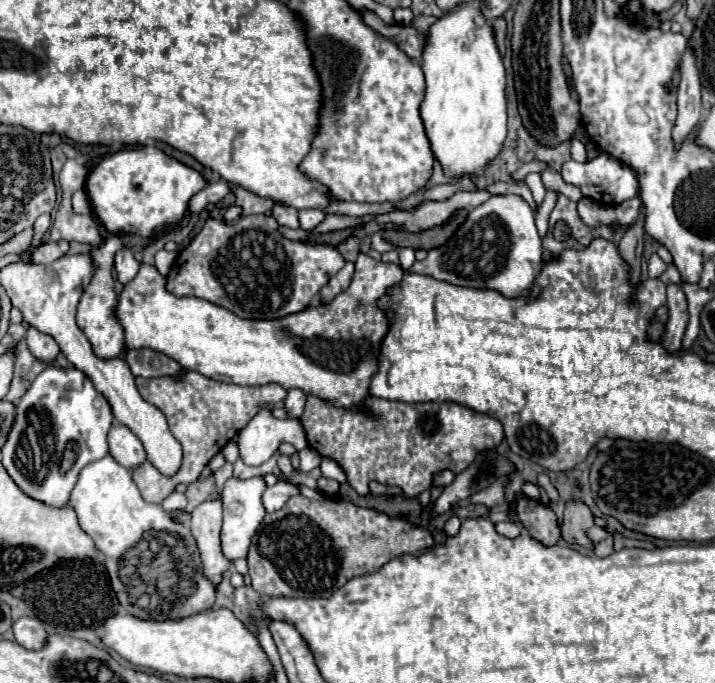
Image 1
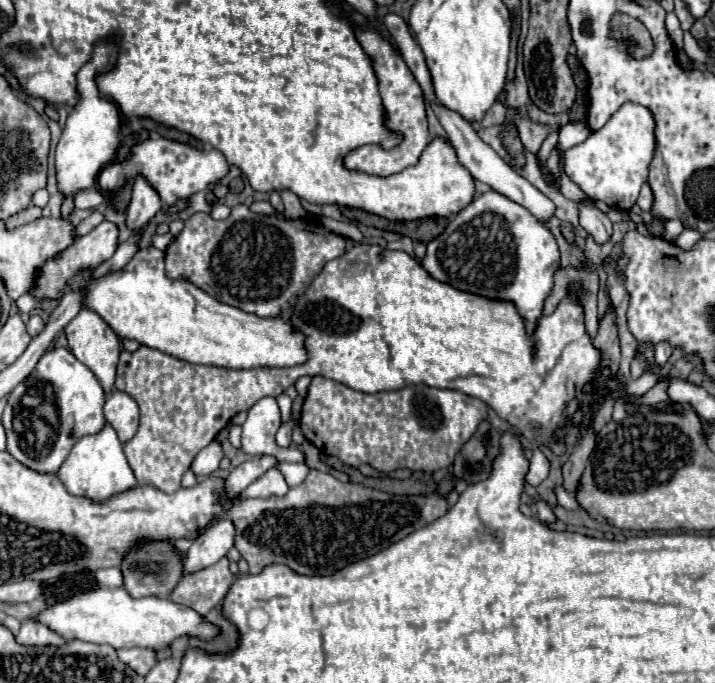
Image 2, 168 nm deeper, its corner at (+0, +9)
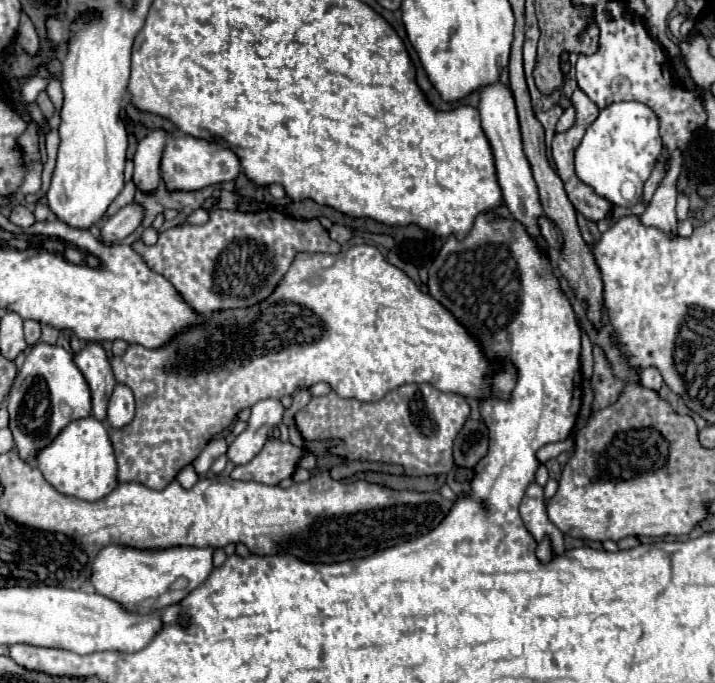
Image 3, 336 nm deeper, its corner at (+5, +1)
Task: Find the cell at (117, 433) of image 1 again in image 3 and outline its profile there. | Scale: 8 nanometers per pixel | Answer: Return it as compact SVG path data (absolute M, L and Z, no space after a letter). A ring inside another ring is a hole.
M117 384L109 400L107 422L111 424L111 428L123 428L133 420L133 416L135 416L133 392L125 384Z

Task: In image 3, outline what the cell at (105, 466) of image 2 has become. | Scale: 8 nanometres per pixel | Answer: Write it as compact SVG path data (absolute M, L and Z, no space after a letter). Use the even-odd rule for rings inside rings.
M93 416L73 420L47 444L47 448L41 448L35 454L35 466L41 470L45 480L57 488L61 494L77 496L81 500L101 500L117 486L117 462L113 456L109 432L103 422L95 420Z

